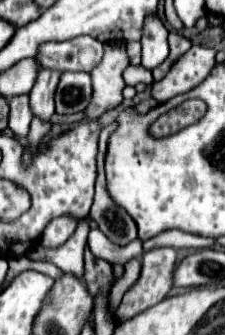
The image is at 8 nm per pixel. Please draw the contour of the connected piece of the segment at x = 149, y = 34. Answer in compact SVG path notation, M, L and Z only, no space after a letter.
M158 16L146 18L142 34L142 66L154 70L168 58L168 30Z

